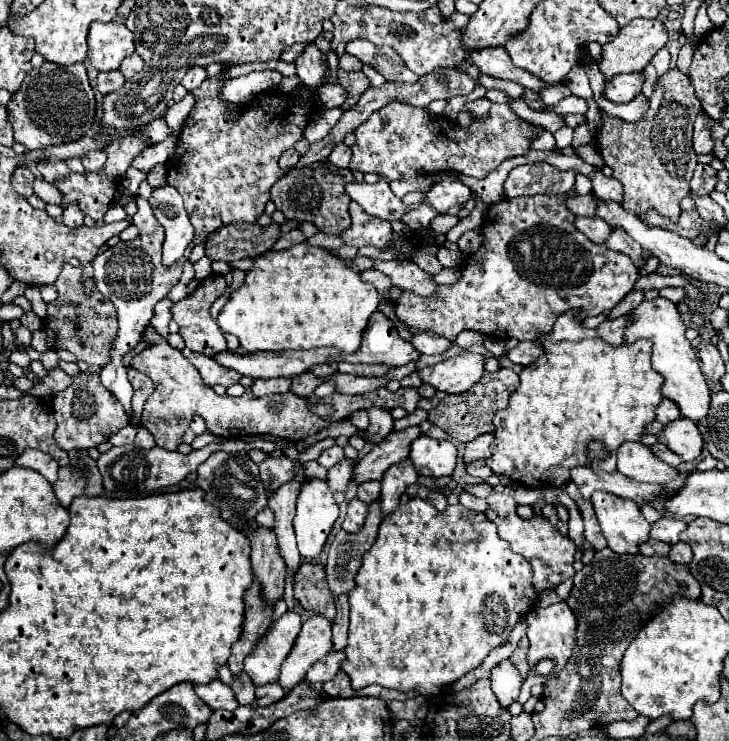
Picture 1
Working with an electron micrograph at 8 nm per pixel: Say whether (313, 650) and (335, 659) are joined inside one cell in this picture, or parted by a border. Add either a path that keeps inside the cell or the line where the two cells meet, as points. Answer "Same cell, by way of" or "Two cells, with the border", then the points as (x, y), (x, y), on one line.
Two cells, with the border (305, 681), (305, 677), (308, 673), (308, 670), (316, 662), (318, 662), (318, 660), (324, 658), (324, 656), (326, 656), (328, 652), (333, 651)

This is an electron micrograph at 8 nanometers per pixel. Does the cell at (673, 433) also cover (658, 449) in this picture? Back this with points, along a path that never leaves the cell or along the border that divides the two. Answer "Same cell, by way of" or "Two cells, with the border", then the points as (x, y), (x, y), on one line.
Two cells, with the border (659, 441), (666, 444), (666, 446), (669, 446), (672, 449), (672, 452), (675, 452), (678, 456), (680, 456), (680, 458), (683, 461)

